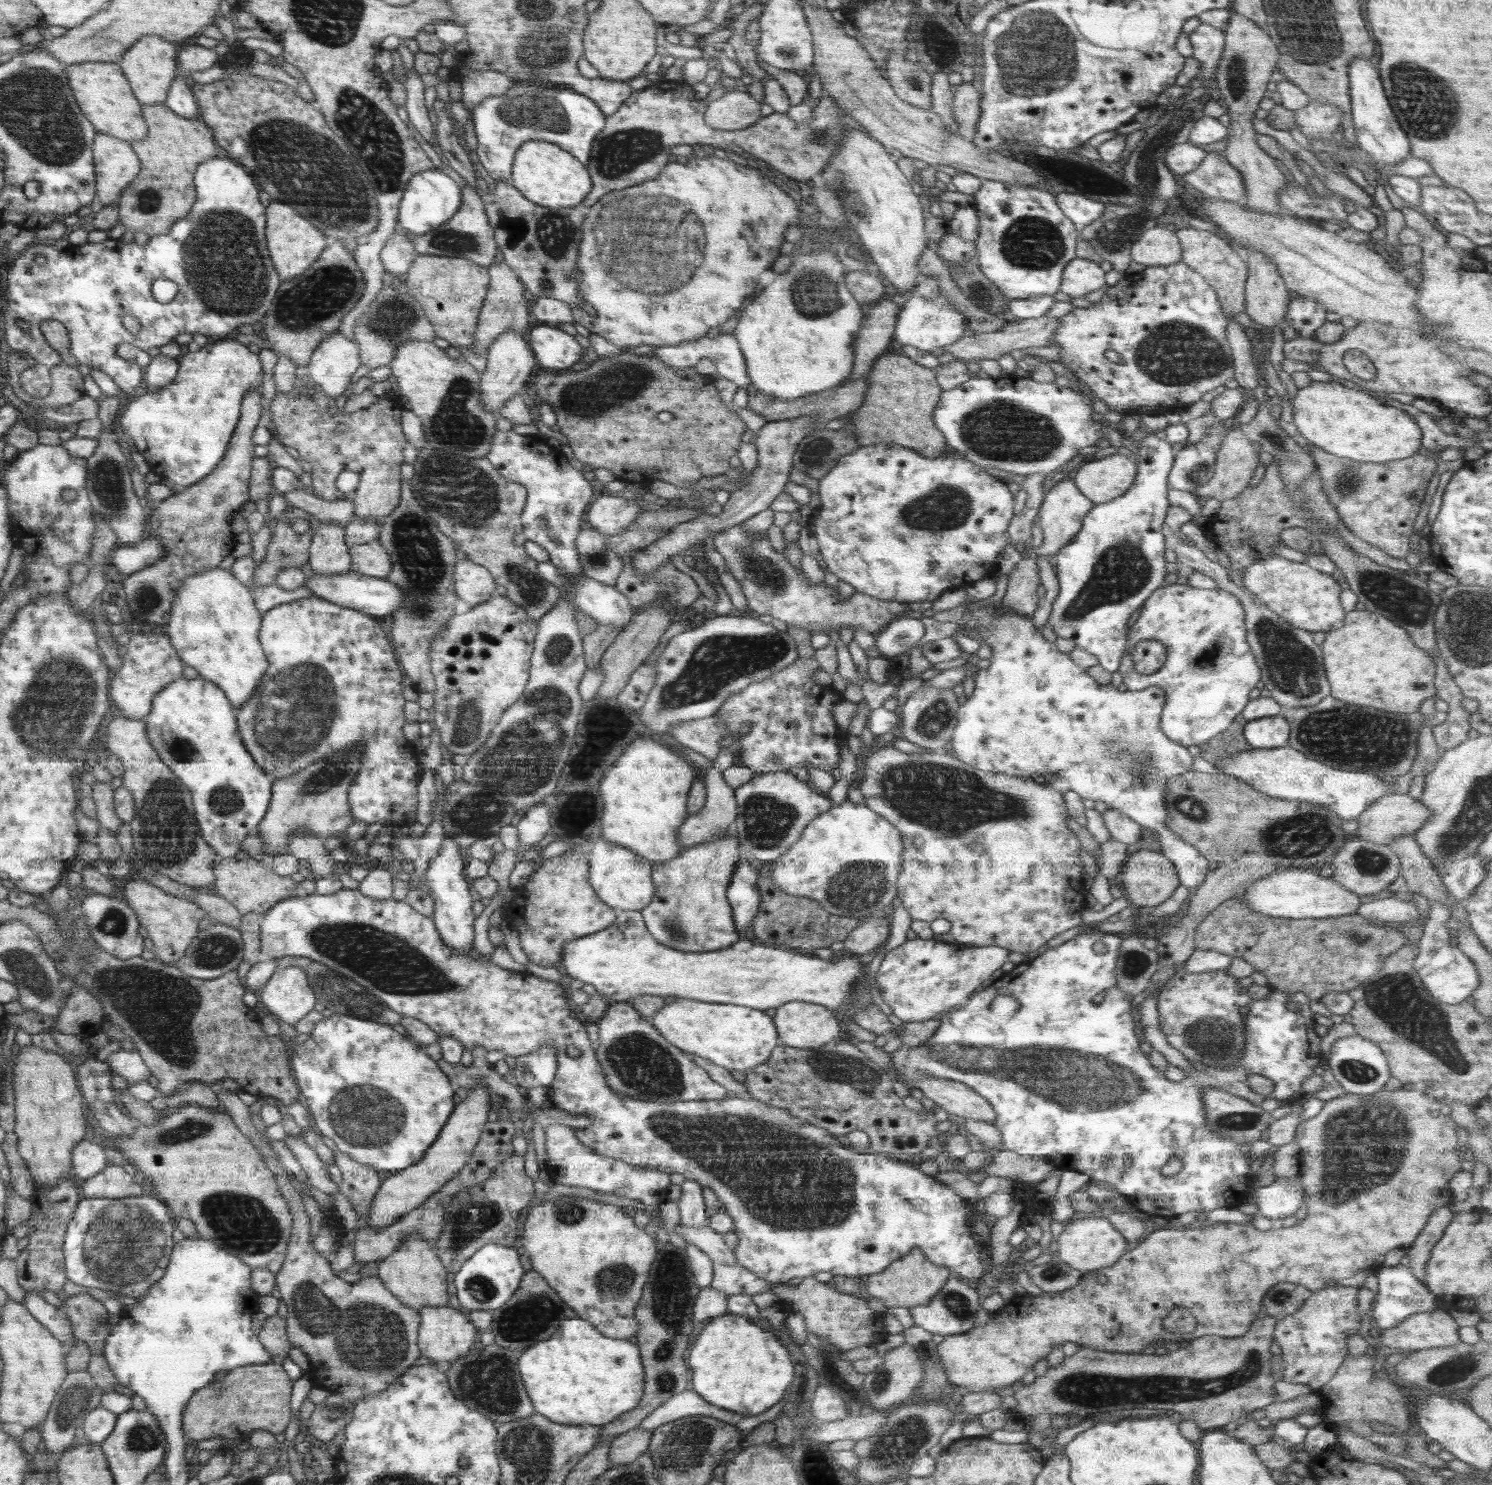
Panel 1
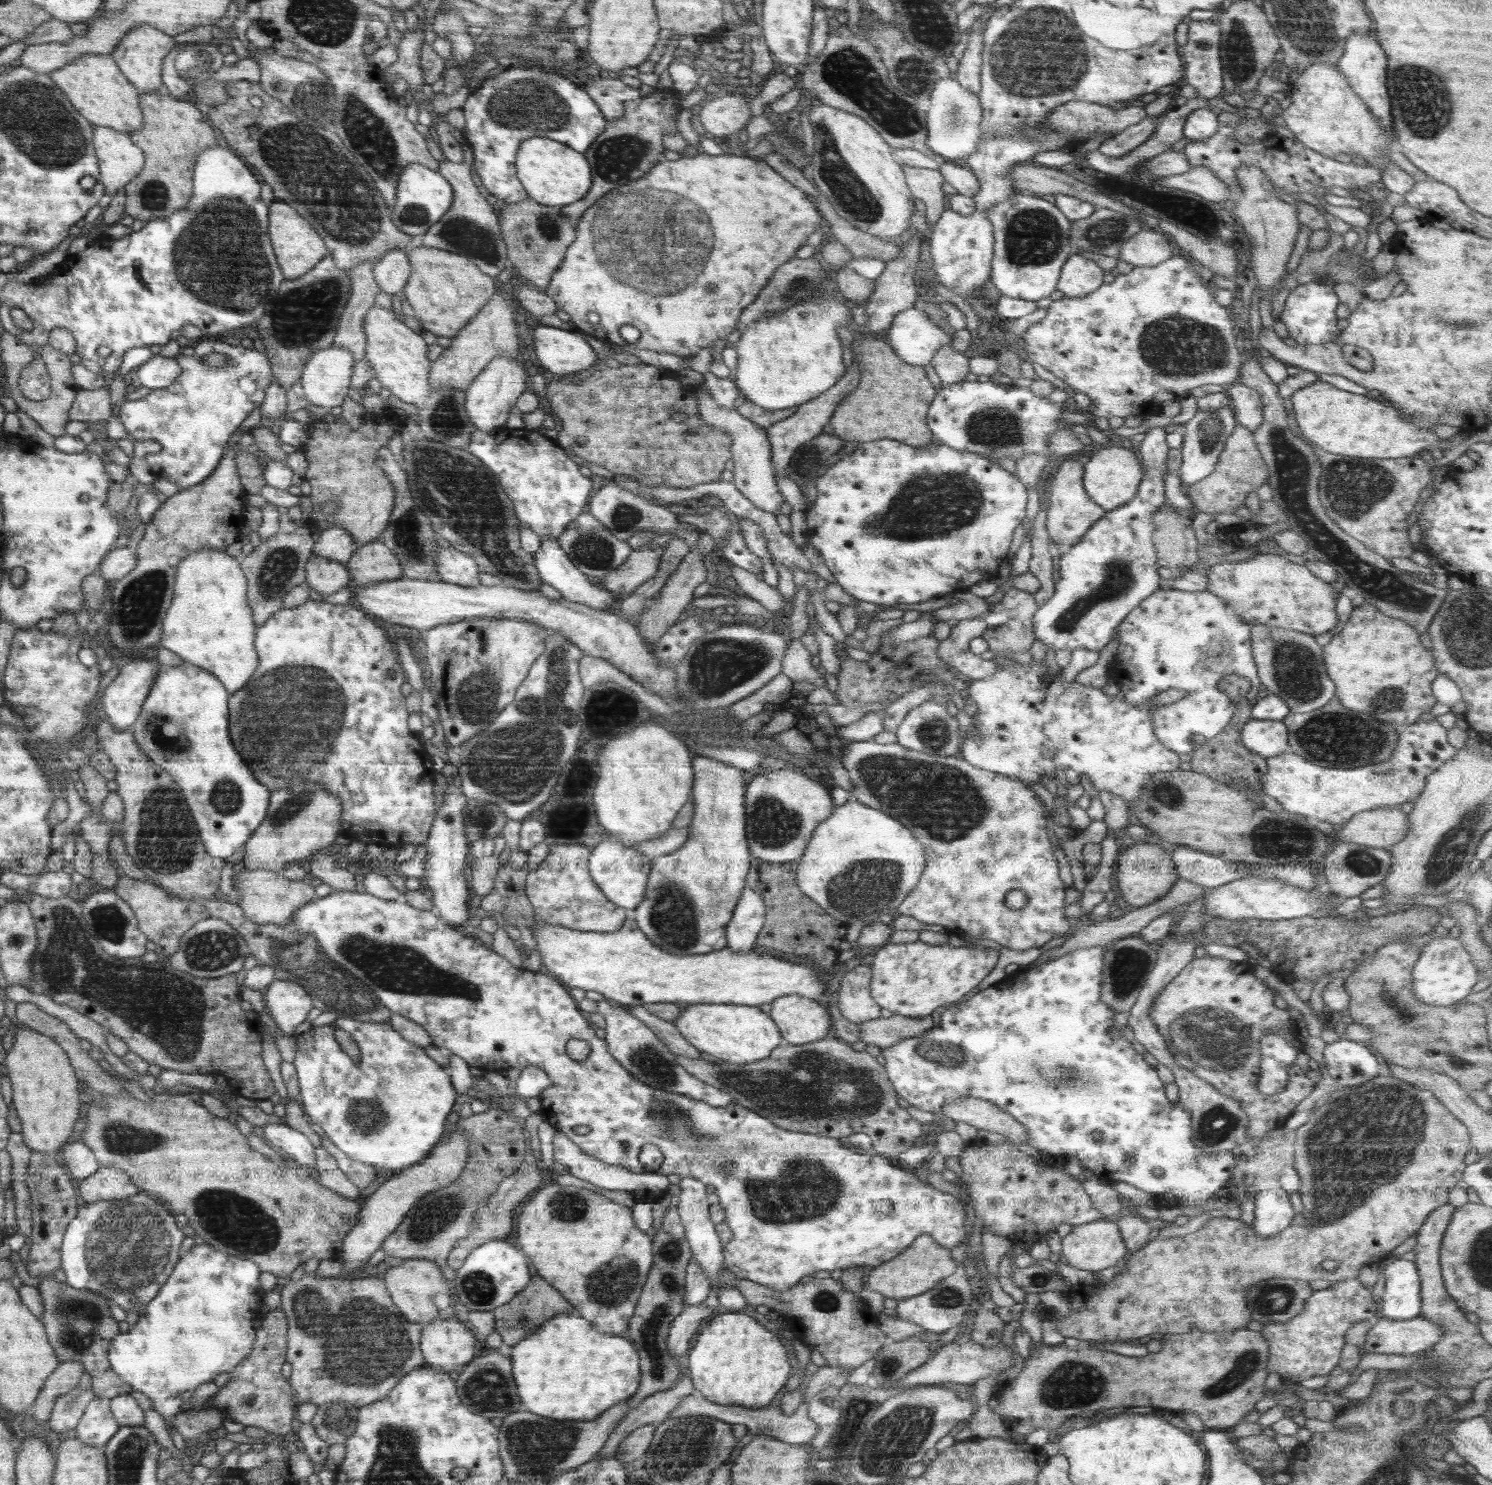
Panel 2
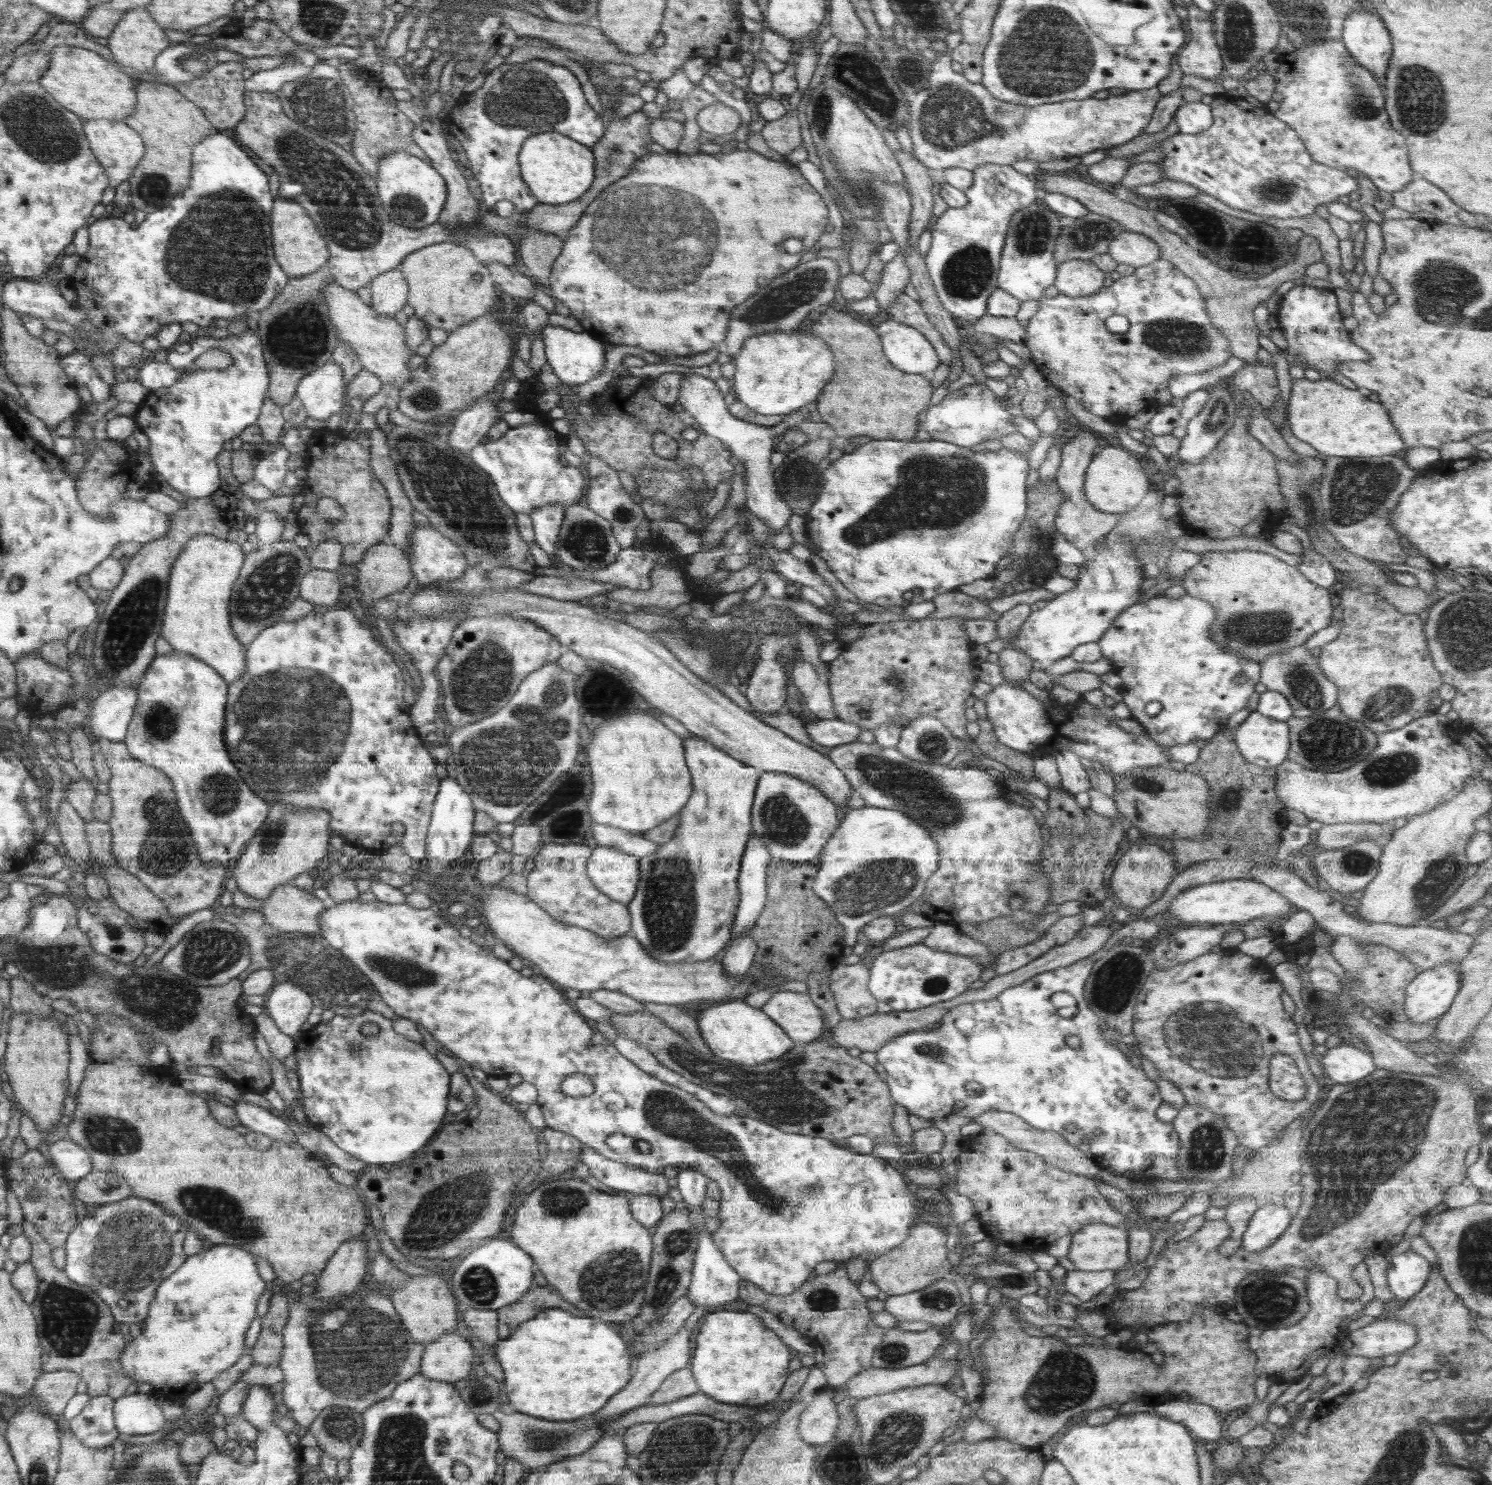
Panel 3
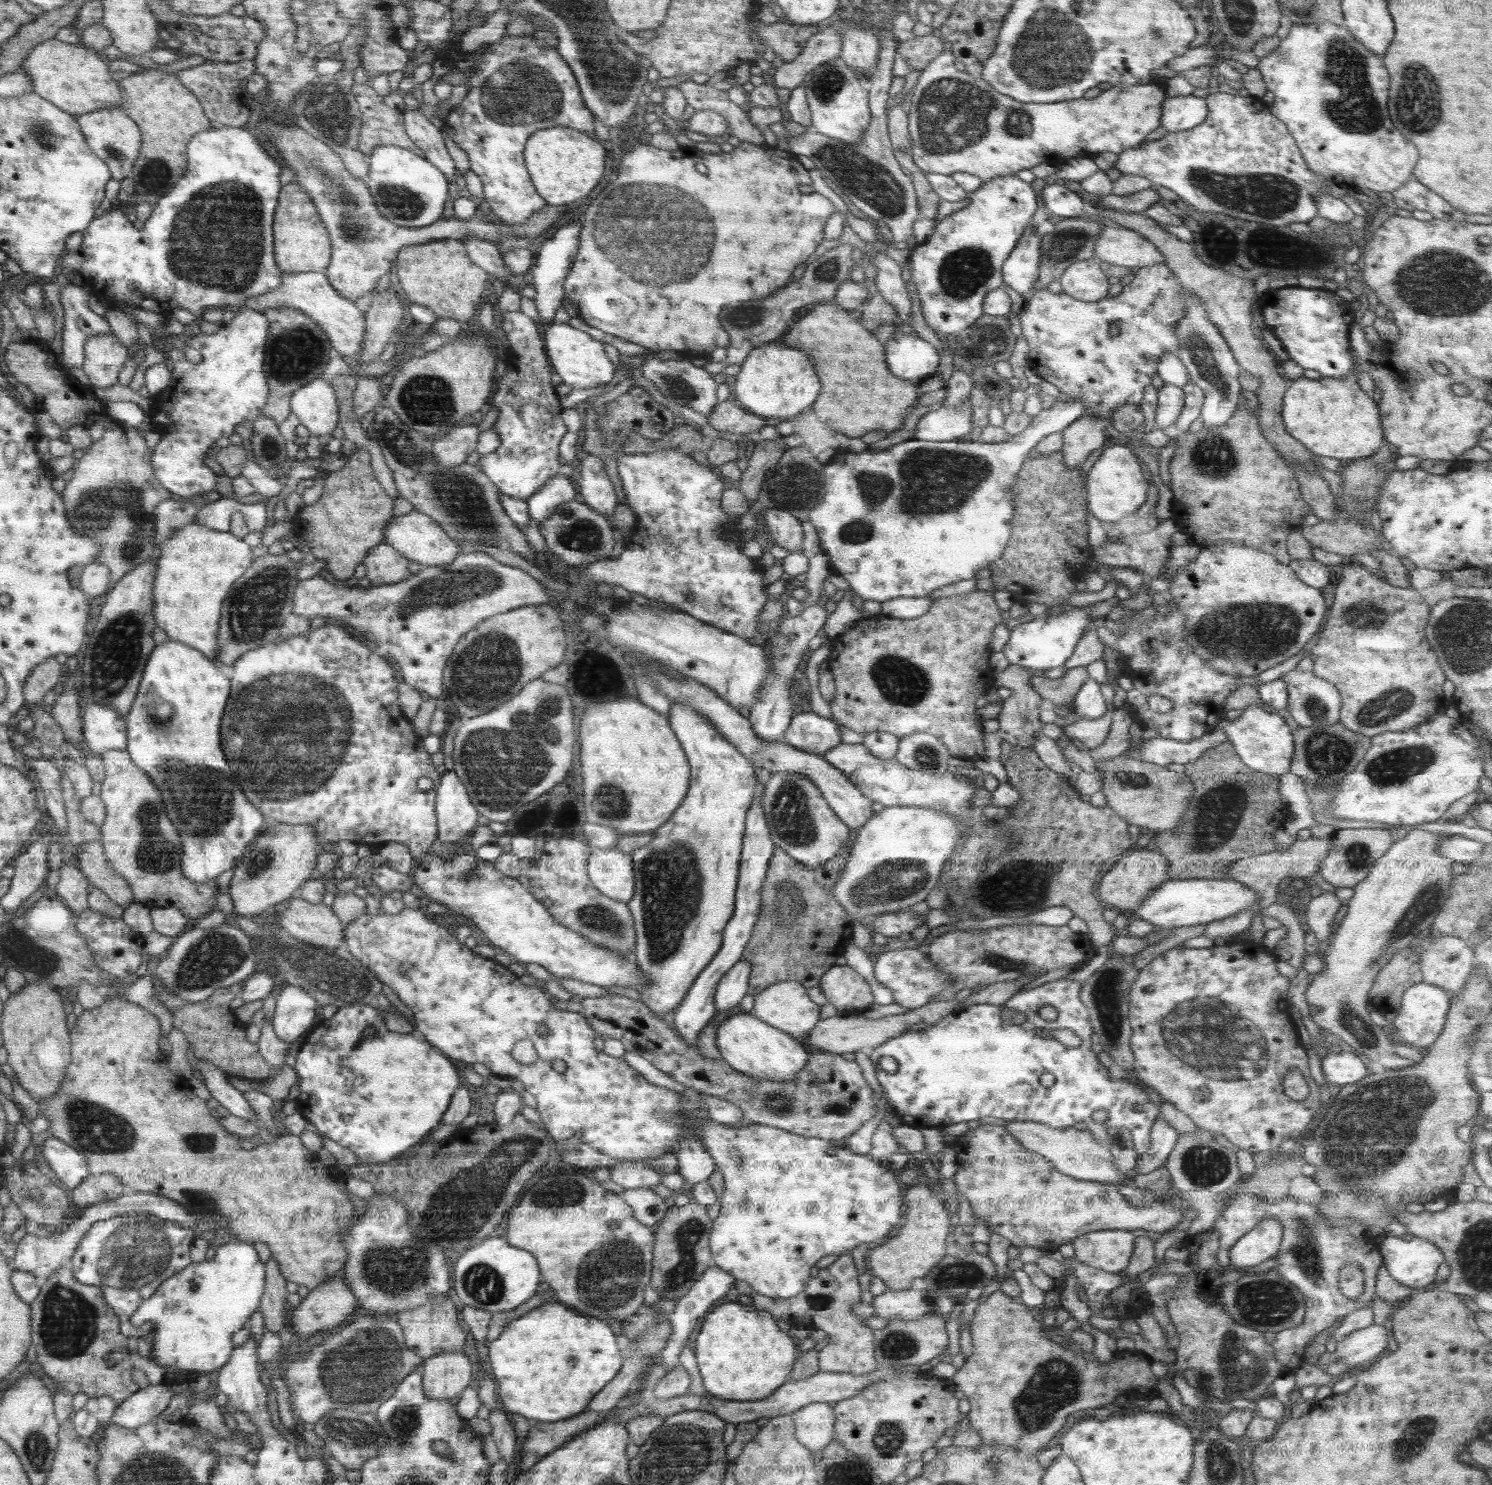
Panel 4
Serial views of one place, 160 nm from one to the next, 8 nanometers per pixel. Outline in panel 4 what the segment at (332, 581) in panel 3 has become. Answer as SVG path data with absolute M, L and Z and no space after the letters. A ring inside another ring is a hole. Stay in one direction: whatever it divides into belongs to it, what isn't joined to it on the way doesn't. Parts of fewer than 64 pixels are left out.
M462 550L453 561L442 566L422 566L417 574L412 573L408 580L394 585L372 585L363 589L355 584L336 586L318 574L297 584L293 594L293 612L308 619L320 617L327 618L327 622L342 622L356 630L358 636L372 640L385 657L394 661L402 681L423 693L425 698L438 699L445 696L443 673L446 672L448 657L461 636L486 618L521 606L544 605L552 599L538 580L522 569L500 563L482 551Z

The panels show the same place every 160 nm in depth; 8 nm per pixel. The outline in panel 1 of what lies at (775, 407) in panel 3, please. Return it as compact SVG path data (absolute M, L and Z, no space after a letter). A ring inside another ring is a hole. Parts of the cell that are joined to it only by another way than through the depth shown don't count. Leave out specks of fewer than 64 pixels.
M820 245L818 250L814 251L814 253L810 253L810 255L798 255L795 252L792 254L792 265L788 267L788 270L784 271L784 273L780 273L776 275L776 278L774 279L774 282L770 284L770 286L766 286L766 288L759 288L756 292L755 296L752 297L752 304L749 304L748 306L744 307L744 310L742 310L740 317L740 320L738 321L738 324L736 325L735 330L733 331L733 335L736 337L736 340L739 342L742 355L744 355L744 359L746 360L746 369L748 370L748 378L750 379L750 383L752 383L752 386L756 388L756 390L761 390L767 397L772 396L774 398L779 398L780 400L790 400L790 399L796 399L796 398L802 398L803 396L812 394L812 392L818 392L818 390L826 390L826 388L832 388L832 386L836 386L838 382L842 382L844 378L848 378L850 376L850 372L852 372L854 368L854 351L853 351L853 340L856 338L857 334L859 333L860 325L863 325L863 318L865 315L865 308L866 306L863 304L860 304L850 295L850 291L848 291L848 288L846 285L844 285L844 279L843 276L848 272L846 269L844 269L844 266L842 265L841 261L839 260L838 256L835 254L835 248L828 248L827 246Z

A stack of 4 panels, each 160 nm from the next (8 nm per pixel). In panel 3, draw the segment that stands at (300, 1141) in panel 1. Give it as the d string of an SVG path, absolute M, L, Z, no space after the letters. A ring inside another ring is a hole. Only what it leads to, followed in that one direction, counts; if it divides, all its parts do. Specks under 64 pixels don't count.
M243 1100L237 1101L233 1107L243 1128L265 1134L273 1141L285 1142L290 1146L298 1143L296 1132L292 1131L275 1112Z

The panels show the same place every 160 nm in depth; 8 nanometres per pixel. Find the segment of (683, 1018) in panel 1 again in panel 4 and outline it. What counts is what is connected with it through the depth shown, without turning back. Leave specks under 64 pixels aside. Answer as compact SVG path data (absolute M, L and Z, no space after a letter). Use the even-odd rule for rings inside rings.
M741 1011L726 1018L718 1026L716 1042L721 1058L752 1078L785 1082L797 1078L797 1074L807 1065L810 1051L804 1041L775 1026L770 1026L767 1022L756 1018L751 1011Z

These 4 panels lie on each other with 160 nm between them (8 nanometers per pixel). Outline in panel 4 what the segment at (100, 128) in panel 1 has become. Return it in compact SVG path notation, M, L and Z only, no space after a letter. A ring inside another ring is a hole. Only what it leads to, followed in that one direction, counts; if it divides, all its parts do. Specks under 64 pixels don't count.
M55 38L45 40L31 48L21 69L30 75L34 93L76 118L95 110L120 107L126 100L126 93L120 81L112 77L107 60L82 44L68 44Z

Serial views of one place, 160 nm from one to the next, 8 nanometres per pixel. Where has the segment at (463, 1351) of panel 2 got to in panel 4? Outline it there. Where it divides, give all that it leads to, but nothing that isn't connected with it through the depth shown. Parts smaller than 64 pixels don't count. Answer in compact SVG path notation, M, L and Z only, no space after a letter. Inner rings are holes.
M463 1351L440 1352L424 1361L423 1386L428 1397L450 1400L472 1380L472 1362Z

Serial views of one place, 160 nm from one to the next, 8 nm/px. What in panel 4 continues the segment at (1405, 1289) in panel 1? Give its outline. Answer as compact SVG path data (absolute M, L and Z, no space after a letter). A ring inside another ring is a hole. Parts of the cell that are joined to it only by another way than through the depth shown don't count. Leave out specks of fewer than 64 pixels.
M1384 1236L1377 1245L1388 1274L1416 1292L1434 1284L1436 1270L1444 1263L1444 1254L1422 1237L1406 1242L1399 1236Z

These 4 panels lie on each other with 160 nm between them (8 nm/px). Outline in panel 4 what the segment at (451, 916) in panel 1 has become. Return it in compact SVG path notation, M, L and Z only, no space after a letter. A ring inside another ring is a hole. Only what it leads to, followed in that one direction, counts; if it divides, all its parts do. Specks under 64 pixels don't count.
M453 770L446 771L440 782L435 810L438 813L438 838L444 844L453 844L470 836L468 832L476 828L476 820L479 820L467 788Z

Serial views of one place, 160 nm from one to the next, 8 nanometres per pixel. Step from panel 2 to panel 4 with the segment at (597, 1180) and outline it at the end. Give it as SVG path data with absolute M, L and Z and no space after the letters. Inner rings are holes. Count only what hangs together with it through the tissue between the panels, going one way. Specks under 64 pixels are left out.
M620 1160L608 1166L612 1176L610 1181L620 1185L624 1190L634 1190L634 1188L644 1188L652 1190L653 1186L663 1183L663 1176L656 1172L654 1167L646 1165L644 1162L630 1162Z

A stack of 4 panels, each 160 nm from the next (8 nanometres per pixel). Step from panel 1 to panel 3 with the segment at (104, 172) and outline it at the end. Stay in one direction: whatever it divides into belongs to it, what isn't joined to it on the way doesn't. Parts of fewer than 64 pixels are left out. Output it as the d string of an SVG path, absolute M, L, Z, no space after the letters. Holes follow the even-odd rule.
M87 119L83 124L91 150L104 162L115 188L127 181L144 156L142 137L126 121Z

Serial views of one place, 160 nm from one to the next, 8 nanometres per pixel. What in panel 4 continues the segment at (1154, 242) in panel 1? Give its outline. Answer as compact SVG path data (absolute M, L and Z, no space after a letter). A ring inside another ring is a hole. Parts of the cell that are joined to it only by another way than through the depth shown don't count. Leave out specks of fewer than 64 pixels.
M1109 223L1094 243L1094 258L1130 269L1142 269L1164 263L1164 256L1154 243L1134 230Z

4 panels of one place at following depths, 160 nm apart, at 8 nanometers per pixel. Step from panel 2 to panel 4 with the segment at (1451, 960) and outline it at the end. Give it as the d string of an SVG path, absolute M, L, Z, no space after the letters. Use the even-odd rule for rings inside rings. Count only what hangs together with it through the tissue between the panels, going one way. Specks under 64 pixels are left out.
M1417 983L1403 992L1401 1006L1393 1021L1394 1031L1391 1040L1404 1045L1418 1046L1423 1051L1431 1047L1445 1025L1451 1000L1444 988L1429 983Z

